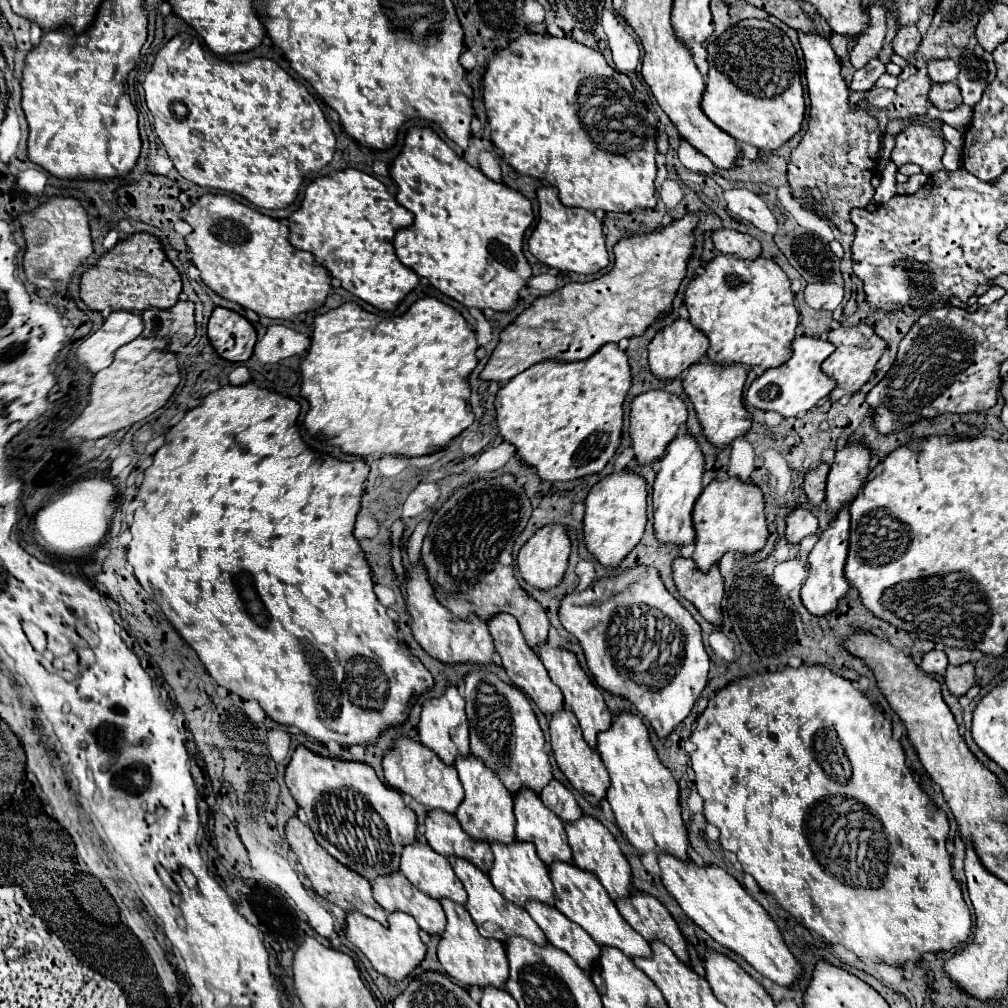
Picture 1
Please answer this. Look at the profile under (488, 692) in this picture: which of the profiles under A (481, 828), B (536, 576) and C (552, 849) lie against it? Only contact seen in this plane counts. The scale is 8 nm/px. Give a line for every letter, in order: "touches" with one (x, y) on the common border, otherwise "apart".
A: touches (493, 773)
B: apart
C: touches (528, 789)

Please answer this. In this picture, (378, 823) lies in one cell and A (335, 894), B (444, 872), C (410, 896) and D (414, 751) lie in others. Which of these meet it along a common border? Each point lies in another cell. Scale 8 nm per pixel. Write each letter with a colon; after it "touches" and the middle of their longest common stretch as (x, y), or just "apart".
A: touches (336, 859)
B: touches (401, 853)
C: touches (385, 875)
D: touches (393, 788)

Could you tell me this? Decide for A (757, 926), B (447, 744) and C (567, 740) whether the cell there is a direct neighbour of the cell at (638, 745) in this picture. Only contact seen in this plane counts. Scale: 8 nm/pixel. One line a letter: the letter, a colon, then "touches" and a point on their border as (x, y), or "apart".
A: touches (674, 856)
B: apart
C: touches (606, 771)

